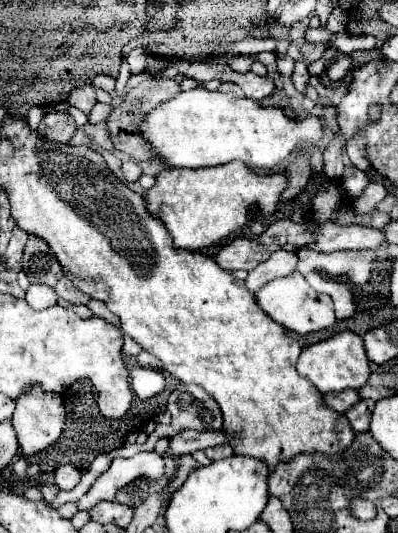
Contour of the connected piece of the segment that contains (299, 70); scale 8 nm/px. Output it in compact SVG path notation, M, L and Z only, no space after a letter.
M297 61L295 63L295 71L293 71L293 85L295 85L295 89L299 91L299 93L303 93L305 91L305 87L307 87L307 83L309 83L309 71L307 71L307 63L303 63L303 61Z

